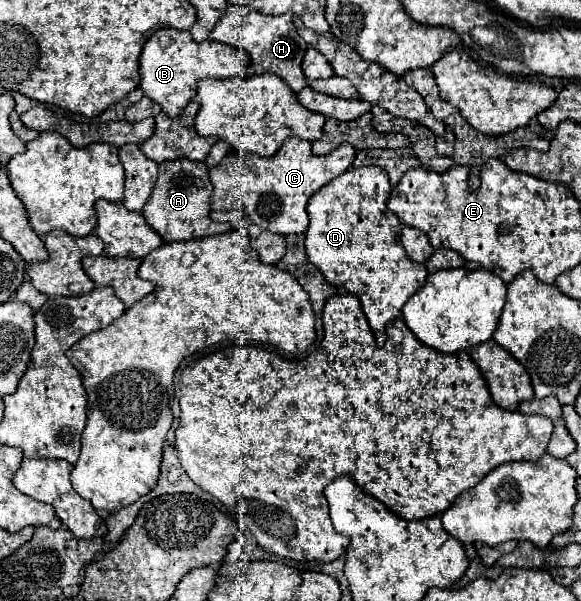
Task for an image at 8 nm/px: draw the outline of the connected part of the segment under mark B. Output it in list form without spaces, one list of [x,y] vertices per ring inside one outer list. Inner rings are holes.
[[[158,29],[144,45],[140,57],[140,75],[142,75],[140,87],[146,93],[146,97],[156,101],[168,117],[178,117],[178,113],[182,113],[182,109],[194,97],[200,79],[246,77],[248,69],[250,69],[250,57],[244,49],[234,49],[234,45],[214,43],[214,41],[196,43],[190,31]]]

